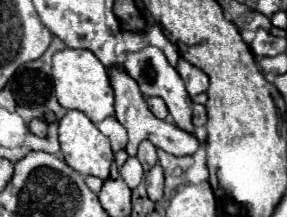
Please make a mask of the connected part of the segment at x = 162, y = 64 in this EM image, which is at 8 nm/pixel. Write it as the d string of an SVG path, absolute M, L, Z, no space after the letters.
M148 45L148 47L144 47L144 49L136 51L136 53L126 51L126 61L124 61L122 67L124 67L124 71L138 83L140 91L144 93L144 97L154 97L154 95L162 97L162 99L166 101L166 105L168 105L170 115L174 117L174 123L176 123L180 129L188 131L188 133L194 131L194 125L192 125L192 99L188 97L188 91L186 91L186 87L184 87L182 77L180 77L178 71L168 63L166 55L164 55L158 47Z

